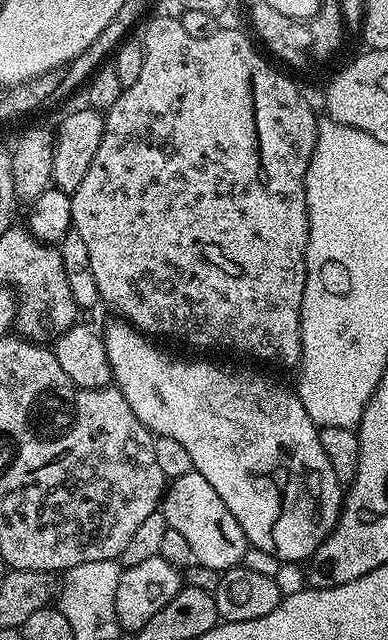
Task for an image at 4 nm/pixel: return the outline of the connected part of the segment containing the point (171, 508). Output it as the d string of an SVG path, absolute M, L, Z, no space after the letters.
M191 472L173 479L164 491L160 503L160 513L166 518L166 525L171 530L184 535L184 540L192 547L195 563L204 568L219 571L231 570L245 559L248 543L236 516L228 512L228 504L216 496L216 488L196 472Z

